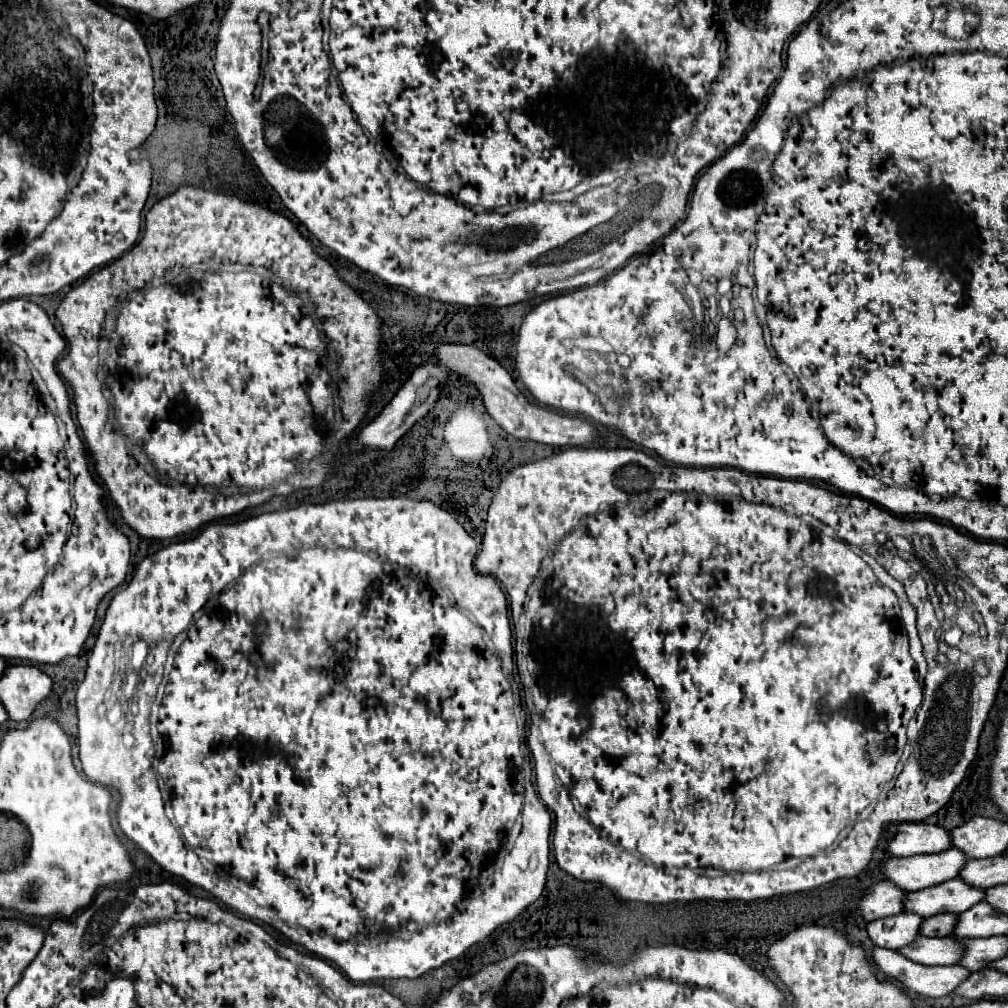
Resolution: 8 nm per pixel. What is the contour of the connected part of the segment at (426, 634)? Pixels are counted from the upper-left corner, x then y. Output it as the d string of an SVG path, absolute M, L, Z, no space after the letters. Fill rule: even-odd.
M368 497L330 501L330 503L323 505L301 503L300 507L294 507L294 509L268 512L232 524L213 522L208 524L202 533L196 535L194 539L172 543L172 545L160 549L158 553L146 557L136 567L136 573L134 573L132 581L128 583L128 587L122 589L110 601L110 605L106 609L104 623L102 623L98 639L96 639L96 645L94 645L92 655L88 659L86 679L80 683L80 687L76 691L80 761L82 761L82 767L84 767L84 773L88 779L92 779L94 783L100 783L104 787L112 787L120 793L116 817L118 817L118 825L124 831L124 835L128 835L128 839L134 841L144 853L148 853L160 867L164 867L172 875L180 875L186 881L210 891L220 903L228 905L230 909L234 909L242 915L260 919L264 923L270 923L282 931L286 927L286 933L290 939L304 945L308 951L322 955L328 961L336 963L352 981L420 977L422 973L426 973L430 969L438 969L446 961L460 957L470 945L488 937L498 925L518 917L530 903L534 903L540 897L540 893L544 889L546 871L548 871L550 863L548 856L552 819L550 819L550 811L540 801L536 787L532 785L532 775L526 775L526 771L524 771L524 763L529 761L531 767L532 764L529 748L526 747L526 713L520 705L520 689L516 683L512 683L514 679L508 681L508 677L512 677L514 651L506 597L504 597L504 593L502 593L502 589L494 577L482 575L476 571L476 567L474 567L476 551L478 551L476 539L448 511L436 507L432 501L414 501L408 497ZM159 759L176 759L176 771L172 771L172 767L170 767L170 771L166 769L166 773L164 773L166 777L162 775L162 771L157 773ZM238 807L242 807L242 841L238 841ZM256 853L262 855L260 861L256 859ZM254 895L258 895L258 903L252 899Z

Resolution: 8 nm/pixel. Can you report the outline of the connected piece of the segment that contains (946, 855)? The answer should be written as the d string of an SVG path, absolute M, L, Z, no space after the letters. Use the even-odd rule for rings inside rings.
M952 847L950 851L934 855L914 855L900 859L890 857L882 865L882 873L888 881L912 893L960 877L960 871L966 863L966 855Z

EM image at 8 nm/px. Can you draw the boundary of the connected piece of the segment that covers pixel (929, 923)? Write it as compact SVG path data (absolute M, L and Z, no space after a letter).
M950 913L932 915L924 919L920 933L926 937L946 937L946 935L952 935L954 923L958 923L958 915L950 915Z

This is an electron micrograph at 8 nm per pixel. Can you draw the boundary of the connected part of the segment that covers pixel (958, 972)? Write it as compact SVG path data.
M876 947L872 953L876 965L890 977L898 979L910 991L924 997L944 997L950 995L962 981L968 979L972 971L962 965L946 967L926 967L906 959L898 951Z

